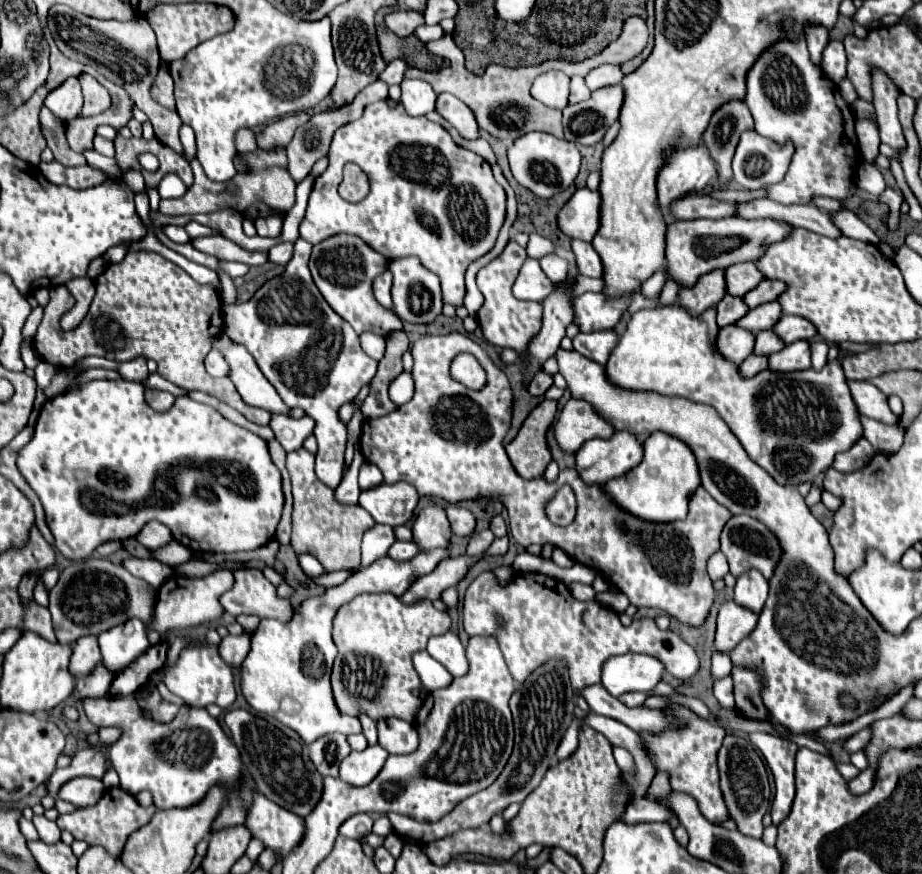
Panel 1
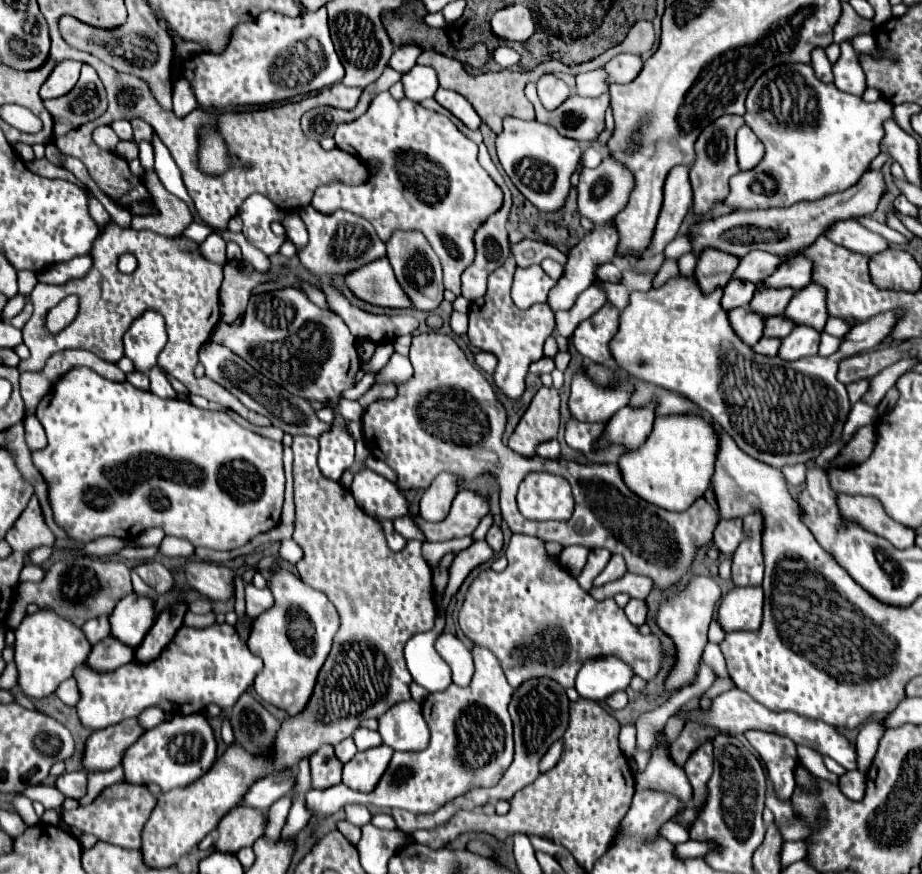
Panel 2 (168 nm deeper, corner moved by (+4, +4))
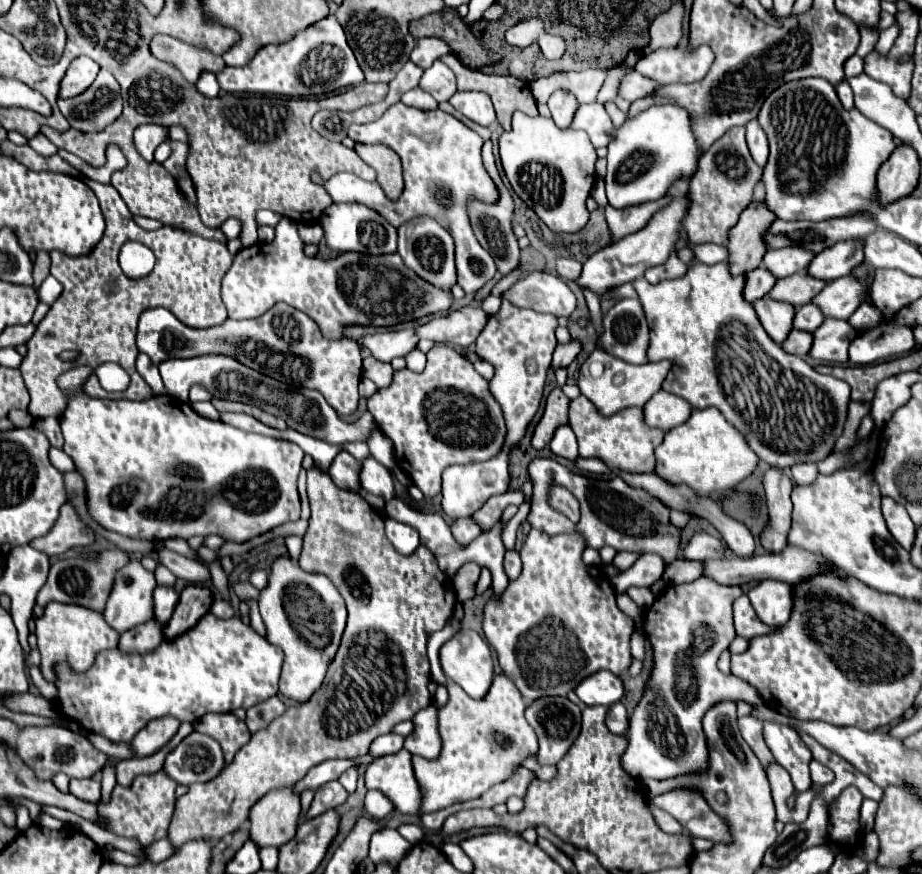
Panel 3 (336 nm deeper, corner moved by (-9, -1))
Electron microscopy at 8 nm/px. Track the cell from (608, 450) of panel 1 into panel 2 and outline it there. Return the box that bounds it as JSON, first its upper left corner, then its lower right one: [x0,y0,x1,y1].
[603,402,655,450]

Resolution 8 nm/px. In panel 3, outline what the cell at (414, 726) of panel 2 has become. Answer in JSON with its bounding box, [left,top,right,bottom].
[404,703,442,759]

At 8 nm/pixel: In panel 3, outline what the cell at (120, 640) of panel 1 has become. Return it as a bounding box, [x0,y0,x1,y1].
[152,587,178,625]

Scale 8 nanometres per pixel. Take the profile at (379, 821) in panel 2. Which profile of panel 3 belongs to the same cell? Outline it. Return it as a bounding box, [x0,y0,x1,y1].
[398,825,424,843]

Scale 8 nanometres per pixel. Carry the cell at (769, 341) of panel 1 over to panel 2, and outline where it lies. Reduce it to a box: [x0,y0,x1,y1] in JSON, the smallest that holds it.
[765,314,795,338]

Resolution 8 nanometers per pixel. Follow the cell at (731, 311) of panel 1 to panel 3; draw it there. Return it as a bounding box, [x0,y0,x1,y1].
[744,267,776,303]

